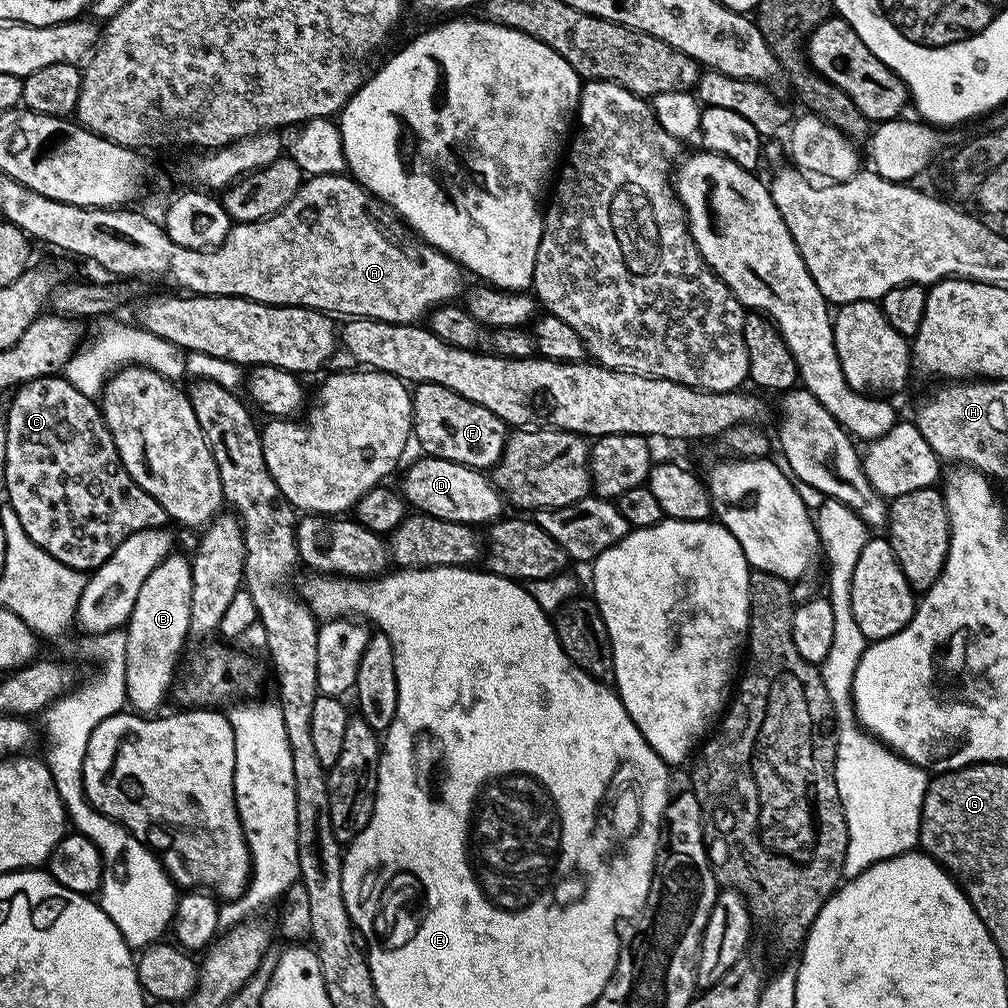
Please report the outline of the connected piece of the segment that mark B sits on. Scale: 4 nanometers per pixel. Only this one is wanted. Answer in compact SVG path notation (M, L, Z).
M171 553L148 575L124 630L127 634L127 703L140 714L156 714L163 709L160 707L163 706L164 699L170 696L170 689L177 679L176 663L180 660L180 651L184 648L186 638L189 639L190 636L192 563L186 556L184 558L178 554Z

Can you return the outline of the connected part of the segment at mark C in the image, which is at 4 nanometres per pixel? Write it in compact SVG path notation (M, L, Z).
M60 374L43 376L40 379L32 379L28 383L21 384L13 393L13 400L8 408L8 416L4 421L6 434L6 466L2 470L4 476L4 492L6 502L14 508L18 514L18 521L22 524L22 530L46 553L52 555L58 562L65 563L66 566L72 567L76 571L91 573L98 569L112 554L122 542L126 541L135 531L146 530L147 528L163 528L169 523L170 518L166 510L126 470L122 458L118 454L118 446L114 446L114 438L104 421L104 413L98 407L97 401L91 396L82 394L72 383Z

